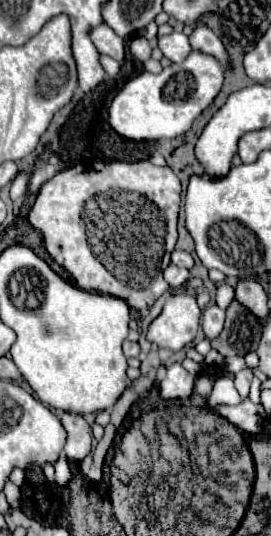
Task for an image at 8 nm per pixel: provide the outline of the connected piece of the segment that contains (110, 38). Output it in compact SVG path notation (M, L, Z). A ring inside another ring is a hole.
M102 24L102 26L94 28L90 38L92 38L94 46L100 50L100 54L112 56L120 64L124 64L124 60L126 60L126 42L110 26Z

